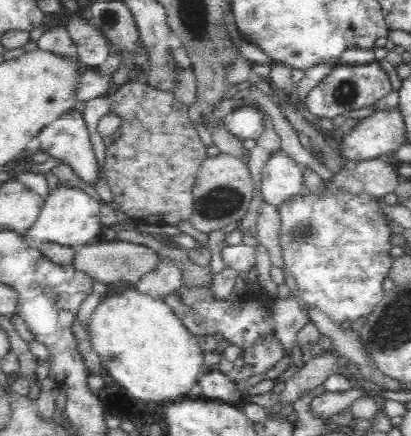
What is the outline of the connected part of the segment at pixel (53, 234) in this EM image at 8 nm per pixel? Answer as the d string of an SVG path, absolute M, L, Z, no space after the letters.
M60 183L45 198L45 205L38 215L38 220L29 230L29 239L36 245L54 243L72 248L90 244L103 230L99 206L99 201L86 194L83 189L70 188Z

